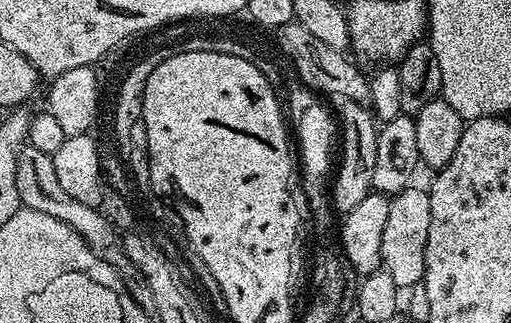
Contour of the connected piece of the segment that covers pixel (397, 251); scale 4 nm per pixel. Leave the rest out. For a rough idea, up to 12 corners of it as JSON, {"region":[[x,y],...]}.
{"region":[[425,188],[390,197],[382,268],[399,290],[423,284],[431,219]]}

